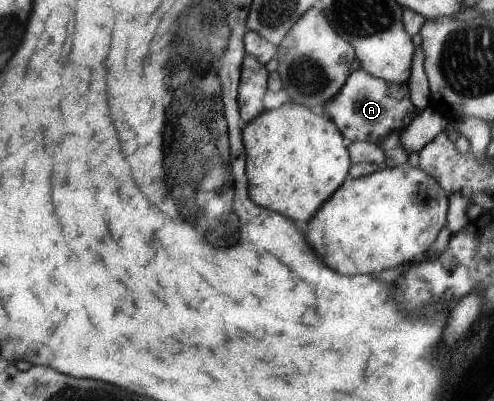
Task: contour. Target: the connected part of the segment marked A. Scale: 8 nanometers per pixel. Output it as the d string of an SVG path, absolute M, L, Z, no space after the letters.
M364 68L350 73L340 91L324 105L324 111L347 140L375 144L382 141L389 133L398 132L412 123L418 113L406 83L391 84L374 77L373 74L366 73Z

